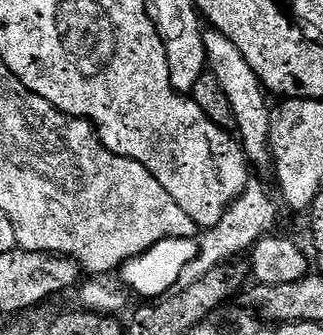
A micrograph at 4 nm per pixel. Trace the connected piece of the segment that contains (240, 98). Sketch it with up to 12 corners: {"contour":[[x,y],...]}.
{"contour":[[205,30],[234,131],[253,168],[271,168],[273,108],[258,73],[222,33]]}

